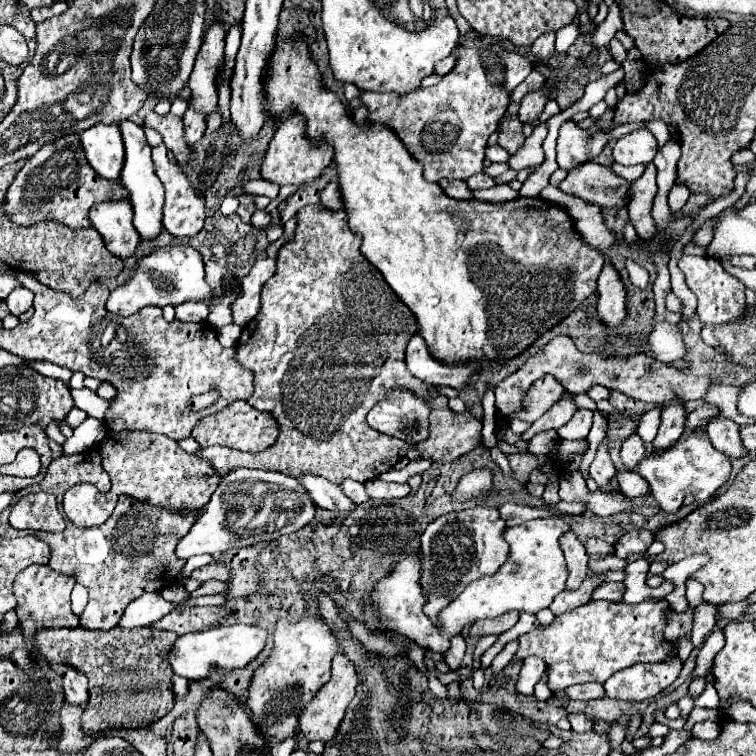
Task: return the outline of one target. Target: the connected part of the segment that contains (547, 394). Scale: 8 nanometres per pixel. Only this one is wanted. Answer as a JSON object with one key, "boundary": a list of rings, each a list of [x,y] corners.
{"boundary":[[[550,374],[538,378],[528,390],[522,400],[522,408],[512,414],[498,414],[498,426],[500,424],[510,424],[512,420],[524,420],[524,422],[536,422],[554,402],[562,398],[564,386]]]}

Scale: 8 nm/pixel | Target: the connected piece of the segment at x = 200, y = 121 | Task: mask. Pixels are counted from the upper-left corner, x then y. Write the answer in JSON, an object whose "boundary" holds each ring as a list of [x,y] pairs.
{"boundary":[[[188,108],[182,120],[184,120],[184,140],[186,140],[188,146],[194,146],[202,138],[202,134],[204,134],[206,118],[198,116],[198,112]]]}

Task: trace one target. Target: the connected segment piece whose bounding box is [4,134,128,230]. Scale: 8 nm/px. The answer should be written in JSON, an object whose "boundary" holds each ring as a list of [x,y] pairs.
{"boundary":[[[78,134],[64,136],[54,140],[54,144],[46,144],[34,156],[26,160],[26,164],[18,170],[14,182],[10,184],[4,200],[4,212],[8,218],[18,226],[30,226],[42,220],[56,220],[66,224],[72,230],[90,228],[88,210],[100,198],[114,198],[114,196],[128,196],[126,188],[120,182],[98,176],[86,158],[82,156],[82,146],[78,144]]]}

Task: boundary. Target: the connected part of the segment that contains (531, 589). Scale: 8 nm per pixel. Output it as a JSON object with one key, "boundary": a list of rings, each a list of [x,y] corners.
{"boundary":[[[536,518],[528,520],[528,524],[504,528],[502,536],[510,544],[508,560],[496,574],[482,576],[470,582],[458,598],[454,598],[444,610],[440,610],[438,624],[434,624],[422,610],[428,602],[428,596],[420,586],[424,556],[420,550],[416,550],[410,556],[404,556],[400,562],[396,562],[386,576],[376,580],[374,590],[370,594],[372,614],[378,618],[380,628],[412,638],[424,650],[446,654],[450,648],[450,640],[454,636],[460,636],[464,628],[474,620],[496,618],[510,610],[524,610],[536,614],[538,610],[550,606],[550,600],[566,588],[568,566],[564,560],[564,552],[558,544],[558,538],[566,530],[568,524],[560,518]]]}

